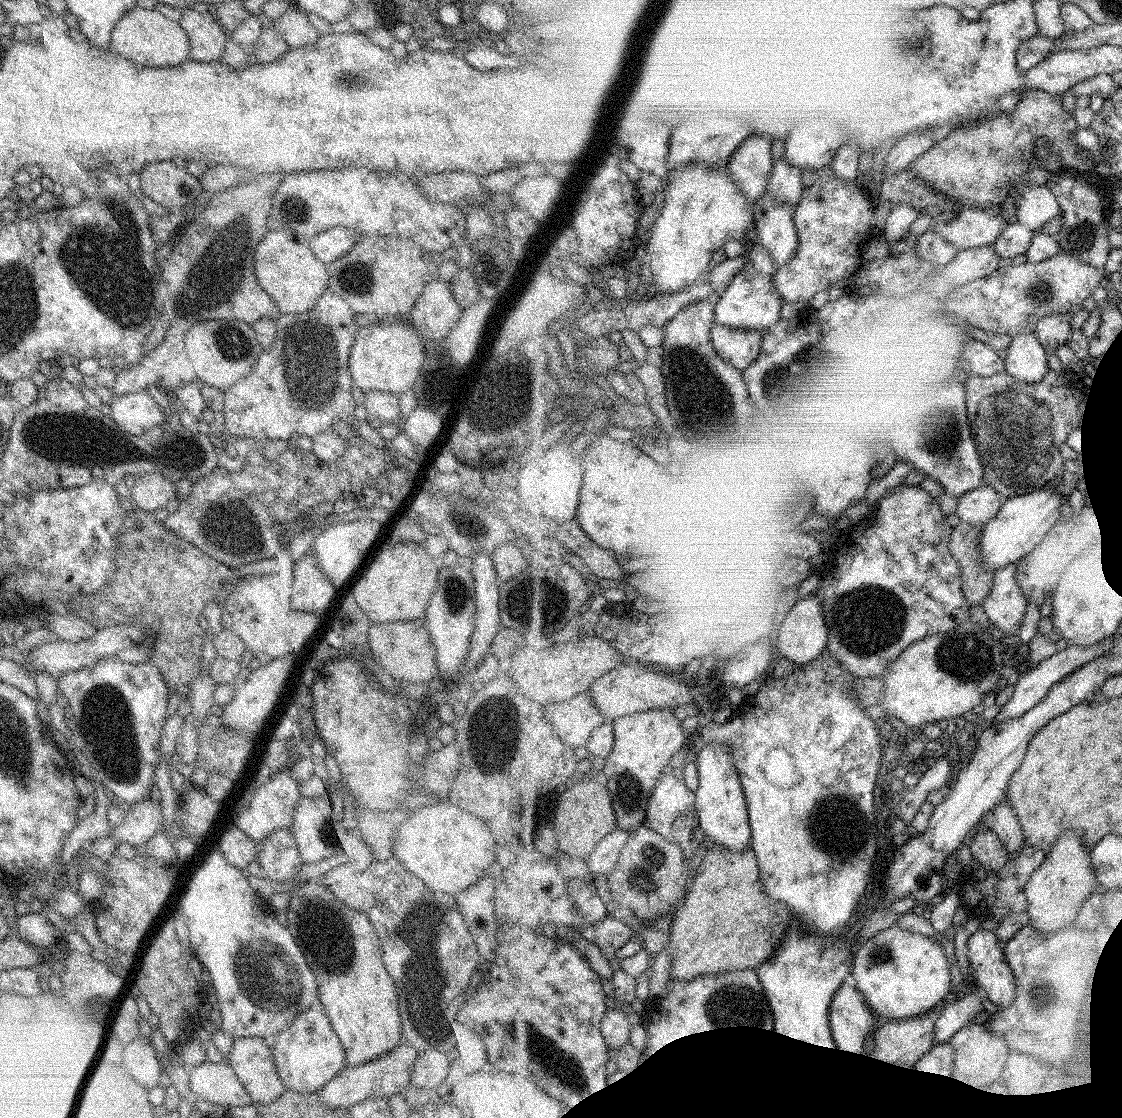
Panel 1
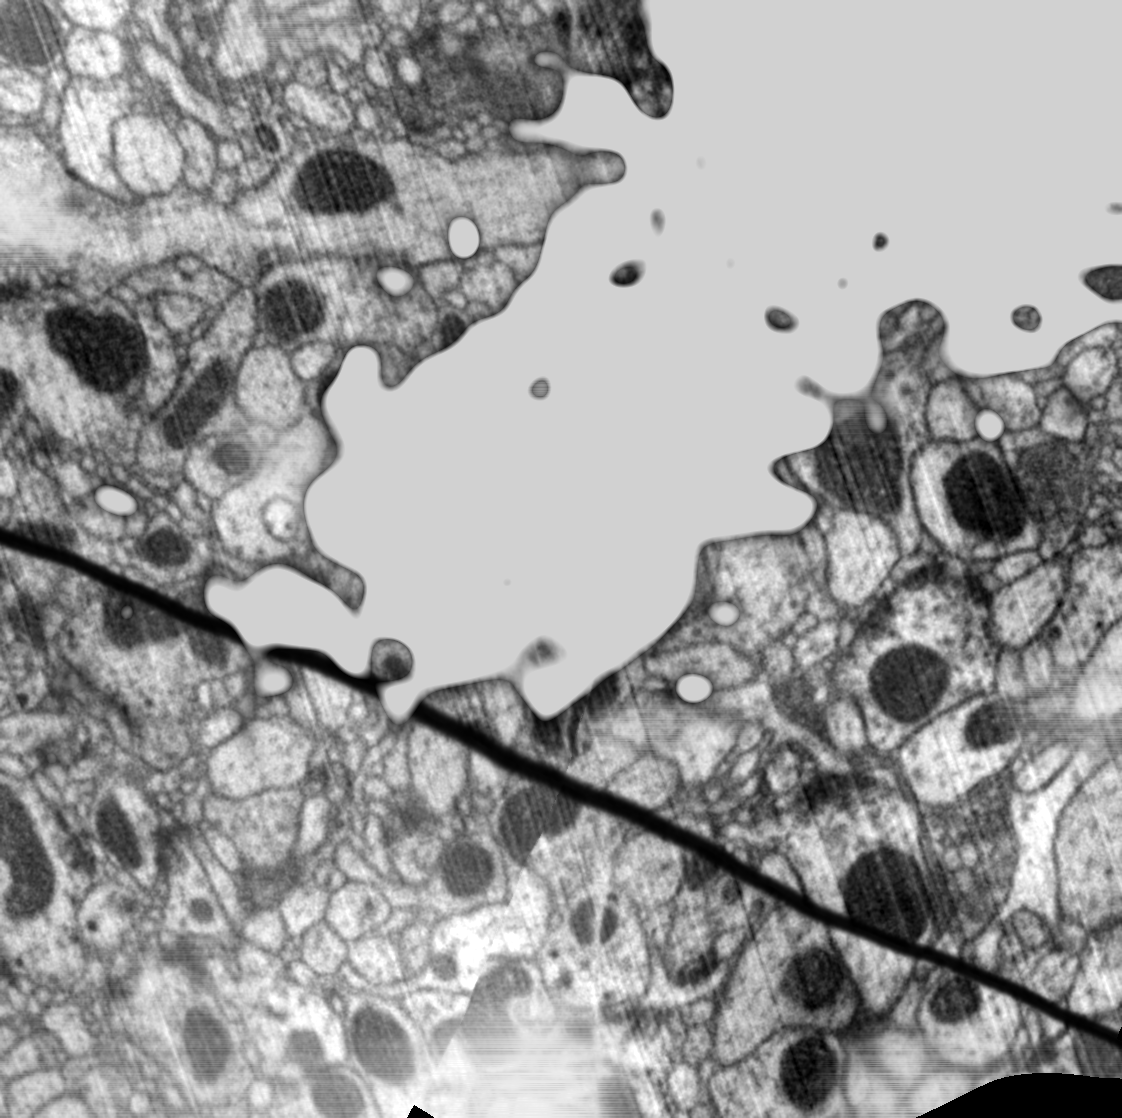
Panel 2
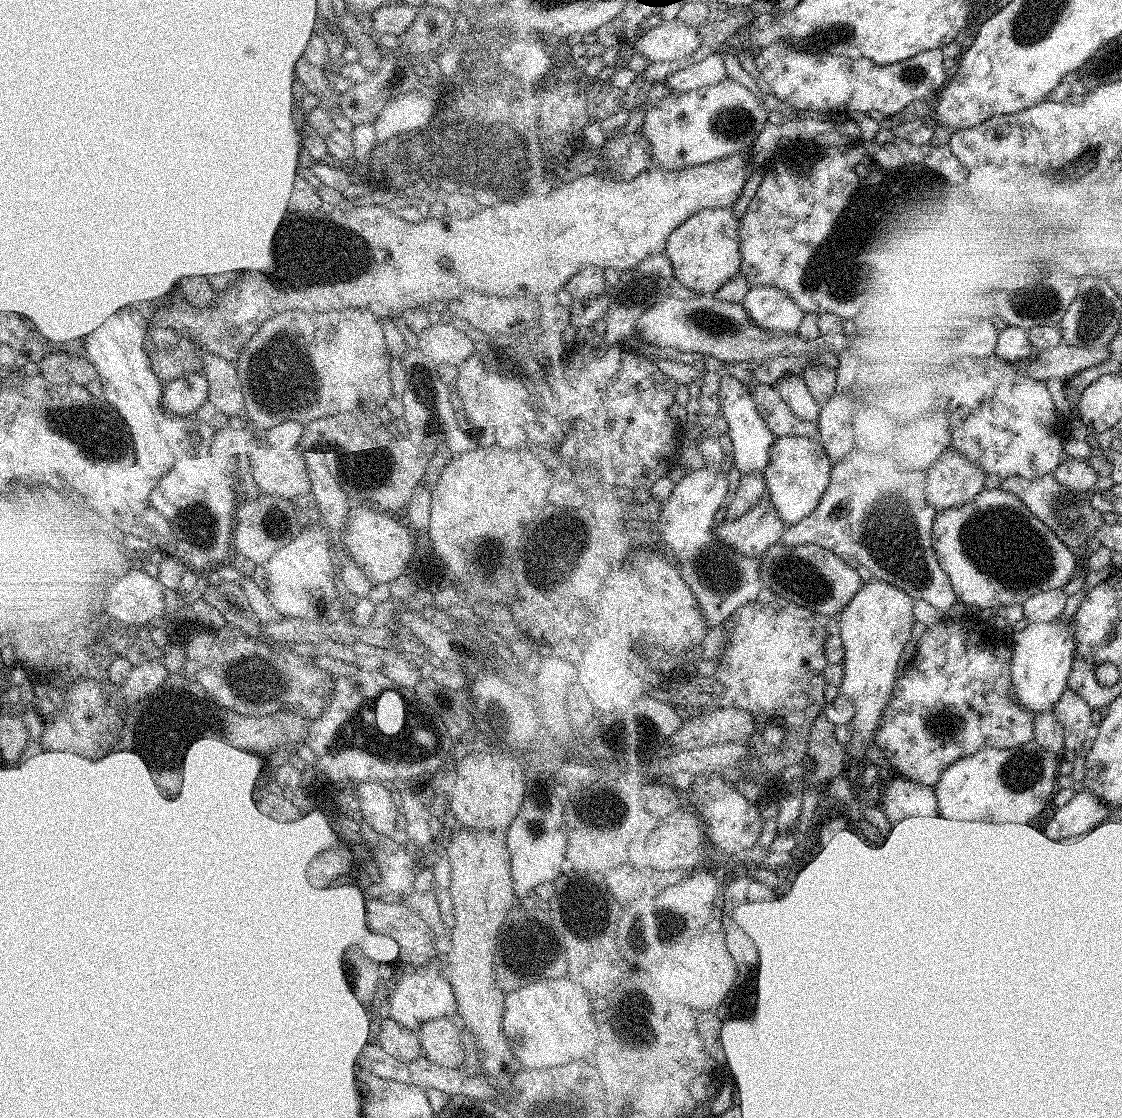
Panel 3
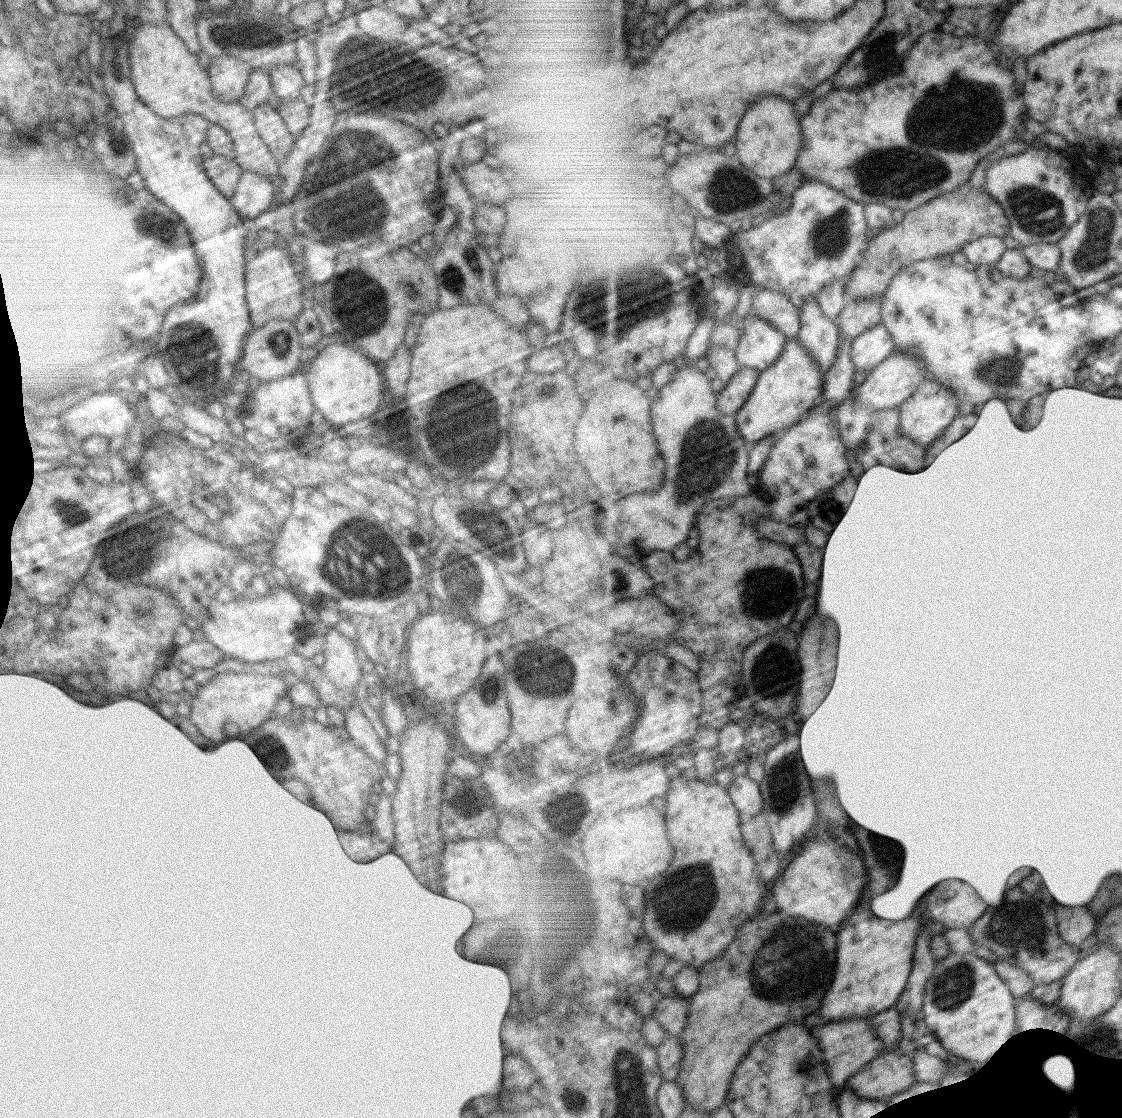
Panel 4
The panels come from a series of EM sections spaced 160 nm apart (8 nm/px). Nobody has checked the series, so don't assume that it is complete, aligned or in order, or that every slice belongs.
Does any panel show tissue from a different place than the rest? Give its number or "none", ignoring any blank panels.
none

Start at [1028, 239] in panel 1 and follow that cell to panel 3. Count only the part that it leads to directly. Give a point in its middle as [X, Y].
[1014, 345]

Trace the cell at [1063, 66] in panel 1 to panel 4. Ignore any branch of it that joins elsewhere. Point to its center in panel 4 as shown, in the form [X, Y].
[914, 136]

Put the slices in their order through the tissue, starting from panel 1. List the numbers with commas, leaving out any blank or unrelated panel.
1, 2, 3, 4

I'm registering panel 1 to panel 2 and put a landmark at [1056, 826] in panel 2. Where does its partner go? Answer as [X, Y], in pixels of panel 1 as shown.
[1010, 770]

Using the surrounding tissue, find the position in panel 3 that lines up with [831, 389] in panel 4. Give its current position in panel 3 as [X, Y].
[830, 498]

